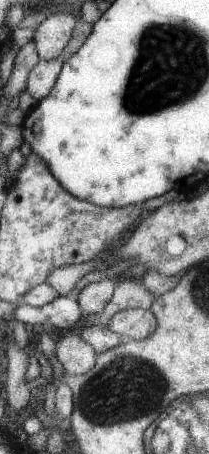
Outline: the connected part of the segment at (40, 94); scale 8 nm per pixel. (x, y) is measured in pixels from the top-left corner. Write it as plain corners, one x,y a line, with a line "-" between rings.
62,58
50,61
42,60
30,75
29,93
38,101
46,99
54,91
64,67
66,67
66,63

